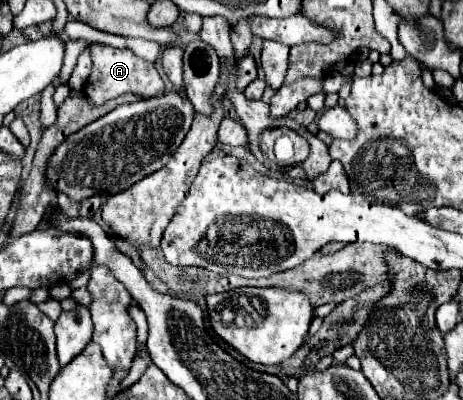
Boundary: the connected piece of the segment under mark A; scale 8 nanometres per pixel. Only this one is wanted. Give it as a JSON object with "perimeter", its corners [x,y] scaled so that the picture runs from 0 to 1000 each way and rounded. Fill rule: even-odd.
{"perimeter":[[[194,110],[194,135],[199,135],[199,180],[181,210],[181,235],[186,245],[216,265],[238,245],[255,245],[263,235],[302,235],[302,245],[328,245],[354,230],[354,205],[328,155],[307,150],[276,120],[242,120],[229,110]]]}

